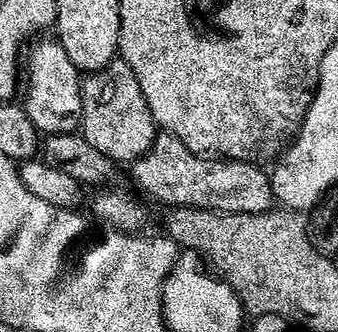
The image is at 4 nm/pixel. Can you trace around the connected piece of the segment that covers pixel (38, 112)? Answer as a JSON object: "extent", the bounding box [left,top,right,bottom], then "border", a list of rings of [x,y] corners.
{"extent":[21,39,83,136],"border":[[[50,39],[43,40],[40,44],[32,43],[31,53],[29,53],[30,48],[26,53],[27,97],[22,97],[21,103],[39,133],[56,136],[75,132],[82,125],[83,85],[81,73],[75,69],[73,62],[69,62],[69,54],[65,54],[58,39]]]}

